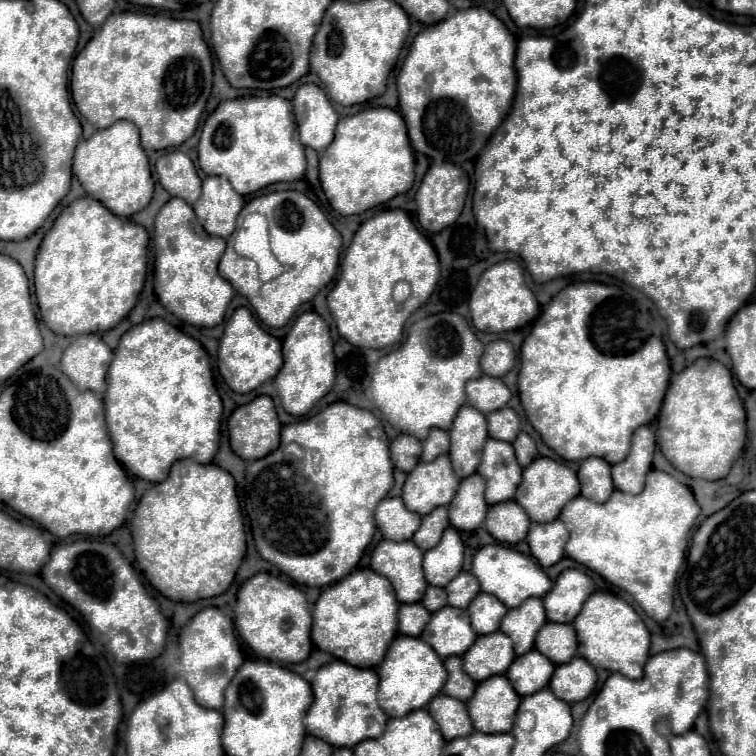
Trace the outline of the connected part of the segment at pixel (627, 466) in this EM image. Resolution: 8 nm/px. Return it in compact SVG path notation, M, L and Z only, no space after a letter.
M640 426L632 436L632 450L620 464L612 466L614 486L628 494L640 494L644 478L652 468L656 450L656 430L652 426Z

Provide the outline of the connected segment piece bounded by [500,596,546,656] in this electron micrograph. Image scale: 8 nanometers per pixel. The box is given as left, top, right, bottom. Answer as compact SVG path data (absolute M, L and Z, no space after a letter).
M532 596L526 598L518 608L508 610L500 630L512 638L514 652L516 656L520 656L534 648L534 638L540 626L544 626L544 622L546 622L544 604L540 598Z

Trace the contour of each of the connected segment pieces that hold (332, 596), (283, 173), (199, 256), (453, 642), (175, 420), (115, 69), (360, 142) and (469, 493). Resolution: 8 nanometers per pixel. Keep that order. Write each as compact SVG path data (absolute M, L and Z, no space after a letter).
M356 568L352 574L340 582L328 586L314 604L314 624L312 624L312 642L358 668L378 666L398 632L398 600L388 578L376 574L370 568Z
M276 94L224 100L202 126L197 146L198 164L206 174L224 176L232 188L246 196L276 182L304 178L306 156L292 118L292 104Z
M182 198L168 200L154 228L154 290L158 302L186 324L212 328L222 324L226 308L234 298L234 288L218 274L218 260L226 250L226 240L208 236L200 226L192 206Z
M444 606L436 614L432 614L432 620L428 622L420 638L424 638L424 642L428 642L440 654L440 658L446 658L462 656L476 640L476 632L470 626L466 610Z
M150 318L130 328L114 350L104 396L106 426L116 460L136 478L166 480L176 460L192 458L210 464L218 452L218 424L222 400L204 346L168 324Z
M129 11L114 12L108 22L92 36L92 40L84 46L84 50L74 58L71 64L70 76L70 92L72 100L78 108L78 112L94 126L94 128L108 128L118 120L130 120L138 126L140 130L140 138L142 138L142 148L144 150L164 150L164 148L172 148L172 146L180 146L182 142L186 142L198 128L198 120L204 112L206 100L210 96L210 88L212 88L212 56L210 50L206 46L206 42L202 40L202 30L198 26L198 22L194 20L174 20L174 18L164 14L144 14L133 13Z
M368 108L342 118L334 142L320 154L319 179L330 206L344 216L362 214L408 192L414 184L414 154L402 116L392 108Z
M472 474L460 482L460 488L448 506L450 524L456 530L472 532L484 522L488 512L488 504L484 500L484 488L486 484L480 478L480 474Z

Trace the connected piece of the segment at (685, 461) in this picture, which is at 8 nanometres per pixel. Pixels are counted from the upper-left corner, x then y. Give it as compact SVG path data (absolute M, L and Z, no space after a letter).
M700 358L670 380L658 418L658 444L666 460L686 476L726 478L746 442L746 412L730 370L712 358Z

